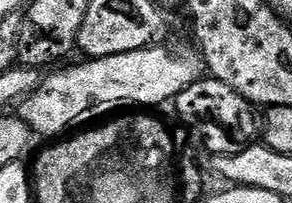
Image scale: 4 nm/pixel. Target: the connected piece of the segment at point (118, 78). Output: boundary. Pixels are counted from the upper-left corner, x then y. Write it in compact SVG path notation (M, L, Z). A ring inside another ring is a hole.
M148 47L145 49L138 49L137 51L125 51L125 55L109 55L108 57L92 57L90 59L84 60L82 63L84 65L71 65L68 69L60 68L58 71L60 73L55 73L52 77L44 76L42 80L40 80L39 85L31 94L22 101L18 102L17 105L17 115L23 120L24 123L28 127L30 127L32 134L38 135L39 133L43 137L51 137L47 139L55 139L60 135L66 134L69 130L69 122L71 122L71 118L78 116L79 113L83 112L83 109L87 109L89 107L94 107L98 104L109 104L112 106L118 106L118 101L132 101L135 105L159 105L162 101L170 102L172 99L179 96L179 92L185 87L189 87L192 85L194 81L200 80L204 76L205 66L203 63L203 58L200 56L198 52L192 51L192 53L183 53L178 57L175 53L170 53L167 49L159 49L160 47Z

